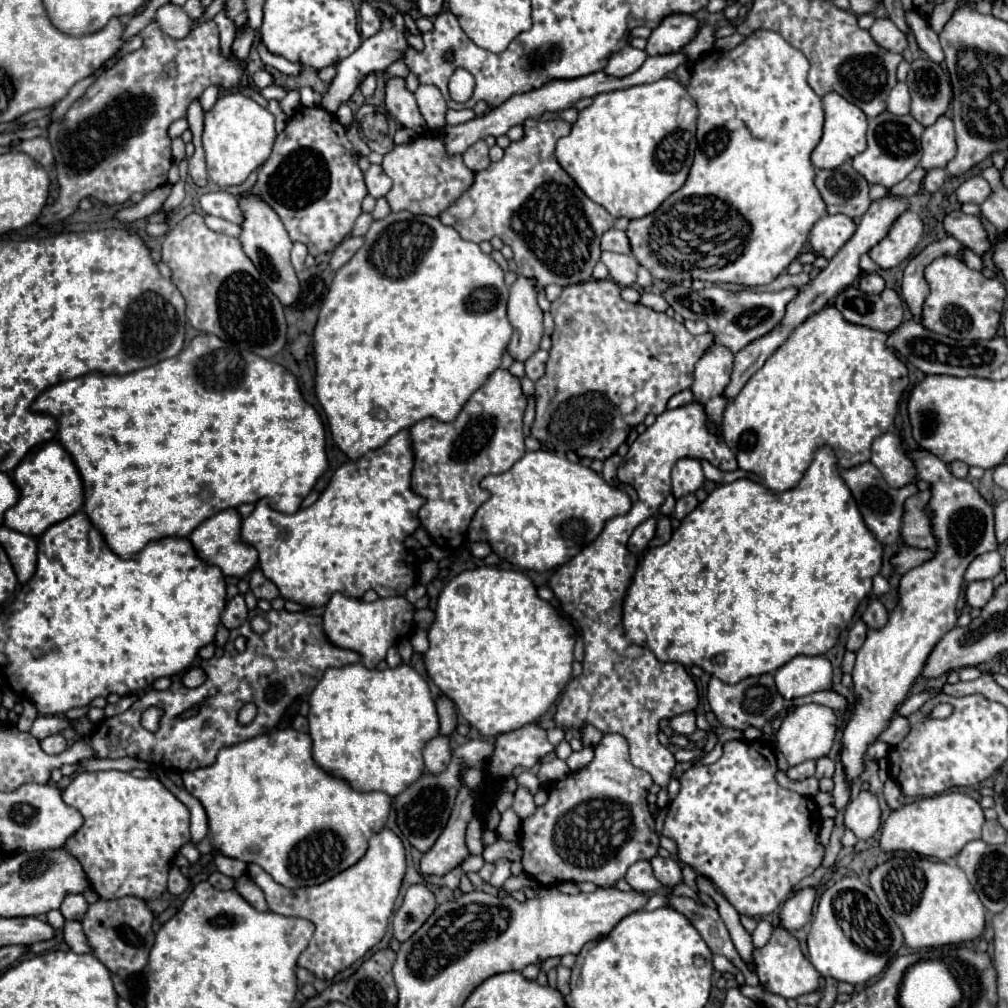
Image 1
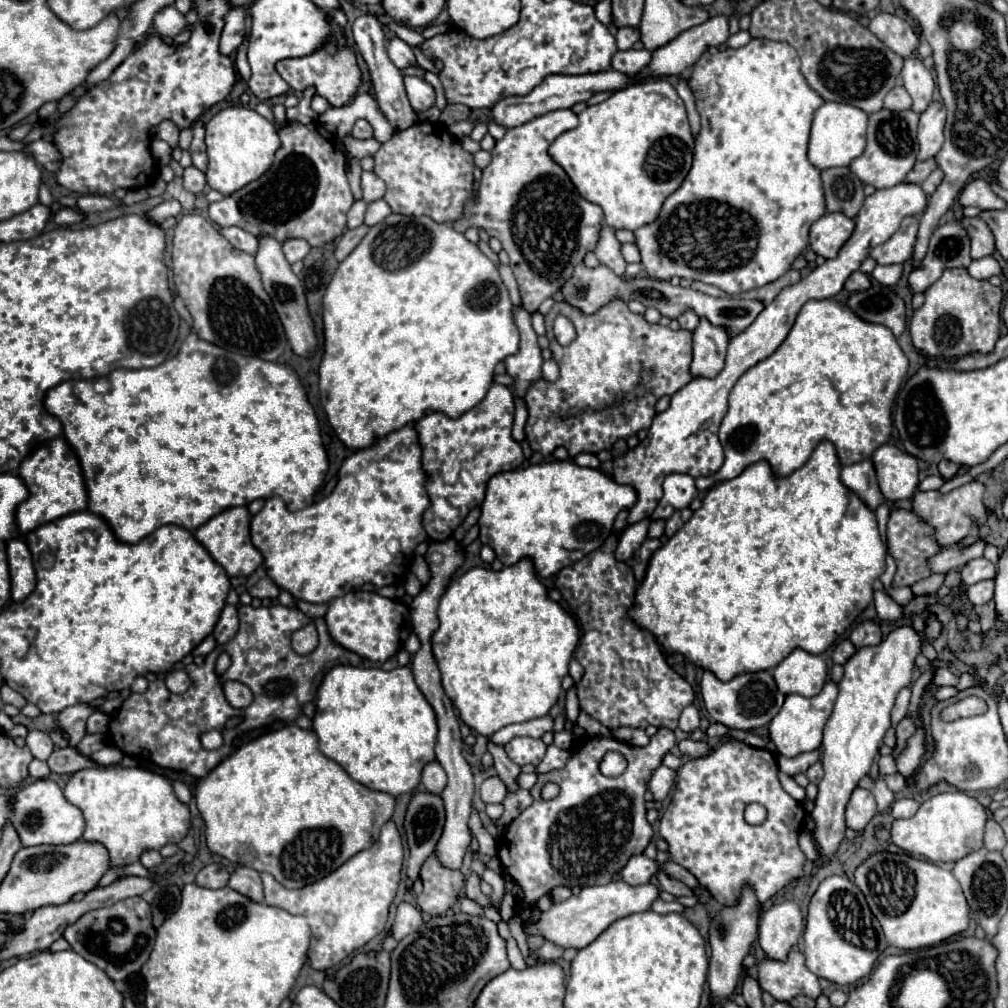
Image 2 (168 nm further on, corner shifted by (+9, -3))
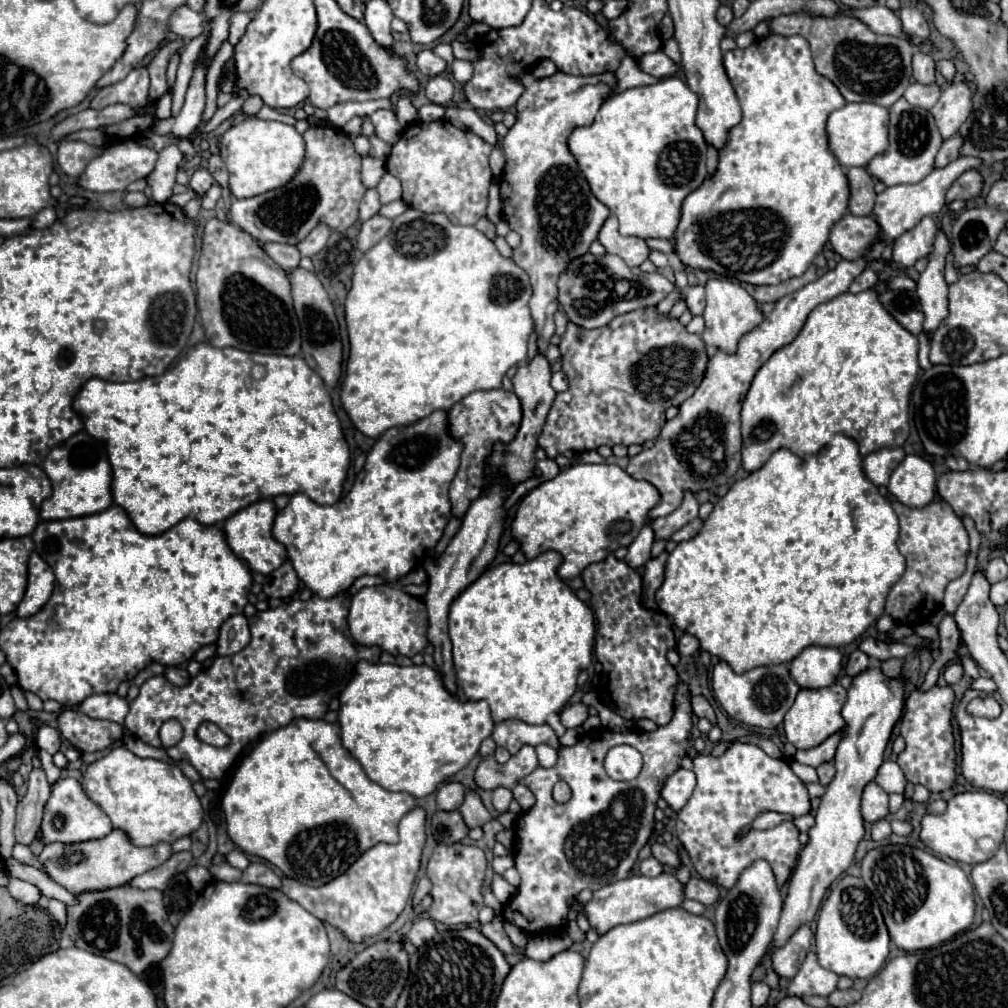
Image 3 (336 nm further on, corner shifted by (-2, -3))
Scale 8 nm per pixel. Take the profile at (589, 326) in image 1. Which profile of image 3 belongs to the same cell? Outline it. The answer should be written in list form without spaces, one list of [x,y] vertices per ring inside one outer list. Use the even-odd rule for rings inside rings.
[[[640,308],[640,310],[634,310],[634,312],[628,312],[628,314],[622,314],[622,316],[616,316],[610,324],[606,324],[604,328],[582,328],[574,322],[568,322],[568,328],[566,332],[562,334],[560,338],[560,352],[562,352],[562,372],[568,376],[568,382],[570,382],[570,388],[566,392],[560,392],[556,394],[556,400],[552,402],[552,408],[546,416],[546,424],[544,424],[544,430],[538,438],[538,444],[544,448],[544,452],[548,454],[548,458],[556,458],[558,454],[564,454],[566,450],[574,450],[574,452],[584,452],[584,450],[596,450],[598,446],[616,446],[616,444],[624,444],[624,446],[630,446],[630,444],[644,444],[646,440],[654,440],[658,434],[660,434],[660,428],[662,428],[662,422],[664,422],[664,412],[668,406],[680,406],[686,398],[690,398],[694,394],[694,390],[698,388],[698,384],[702,382],[702,376],[704,376],[704,370],[706,370],[706,364],[708,364],[708,356],[706,356],[706,348],[704,348],[704,342],[698,334],[688,334],[684,326],[680,326],[678,320],[670,320],[666,316],[658,316],[654,312],[654,308]]]

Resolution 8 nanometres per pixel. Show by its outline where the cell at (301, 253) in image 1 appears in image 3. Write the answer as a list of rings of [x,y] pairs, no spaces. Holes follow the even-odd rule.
[[[318,224],[302,242],[298,242],[300,254],[302,256],[314,256],[314,254],[318,254],[326,246],[328,236],[330,236],[330,230],[324,224]]]

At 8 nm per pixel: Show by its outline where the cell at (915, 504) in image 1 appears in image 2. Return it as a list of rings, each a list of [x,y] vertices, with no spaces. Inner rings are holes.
[[[971,480],[965,486],[959,486],[947,494],[941,492],[921,492],[917,490],[913,496],[913,510],[937,530],[937,542],[941,546],[953,546],[961,542],[973,528],[981,526],[989,518],[989,510],[983,502],[985,486],[979,480]]]

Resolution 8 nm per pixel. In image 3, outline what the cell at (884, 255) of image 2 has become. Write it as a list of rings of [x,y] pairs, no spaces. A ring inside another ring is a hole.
[[[922,218],[920,224],[908,232],[904,232],[892,248],[892,260],[902,264],[902,268],[912,268],[916,260],[924,258],[930,252],[930,240],[934,240],[934,232],[938,232],[938,224],[932,218]]]

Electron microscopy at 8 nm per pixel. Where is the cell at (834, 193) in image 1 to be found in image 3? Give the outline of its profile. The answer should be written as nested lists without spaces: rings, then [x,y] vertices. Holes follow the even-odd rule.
[[[848,168],[846,176],[848,176],[848,184],[850,184],[848,210],[856,216],[872,214],[874,200],[876,200],[872,176],[866,172],[866,168]]]

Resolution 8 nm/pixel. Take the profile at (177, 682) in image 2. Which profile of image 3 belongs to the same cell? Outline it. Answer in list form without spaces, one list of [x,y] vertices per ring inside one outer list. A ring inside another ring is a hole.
[[[166,668],[164,674],[174,686],[186,686],[190,682],[190,674],[186,668]]]

